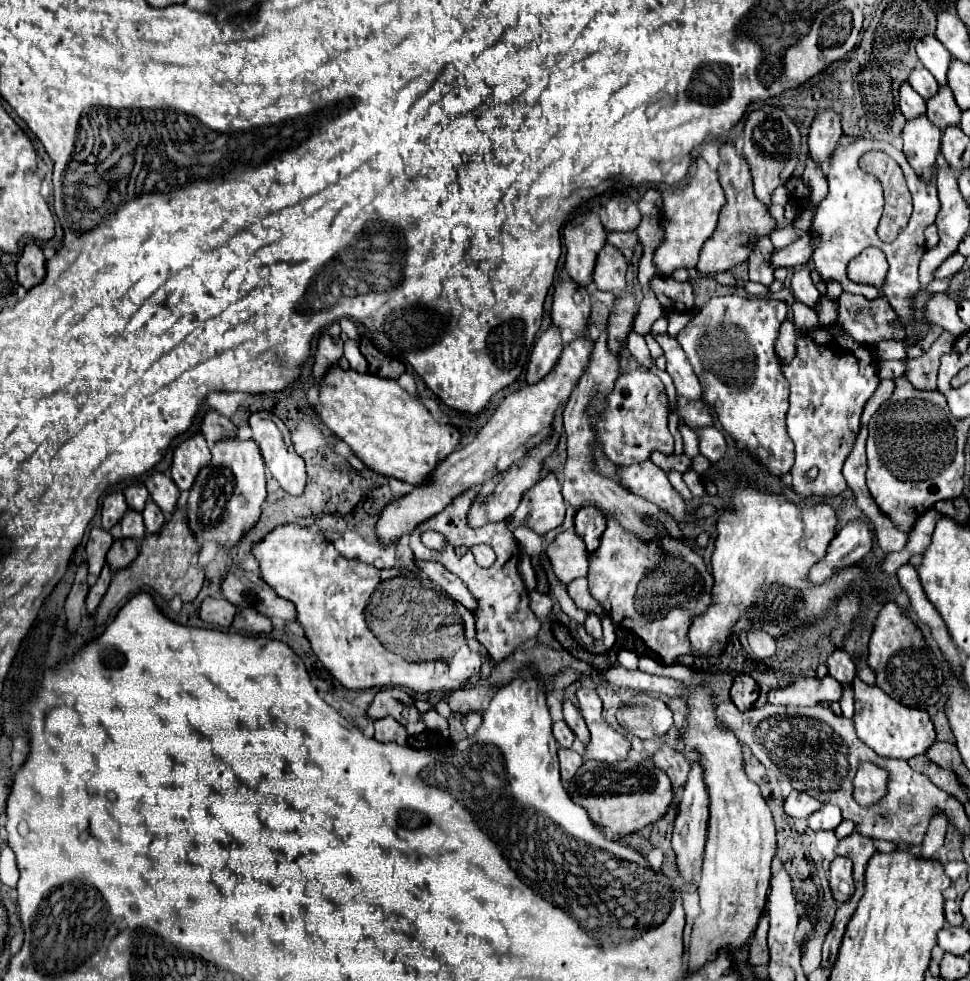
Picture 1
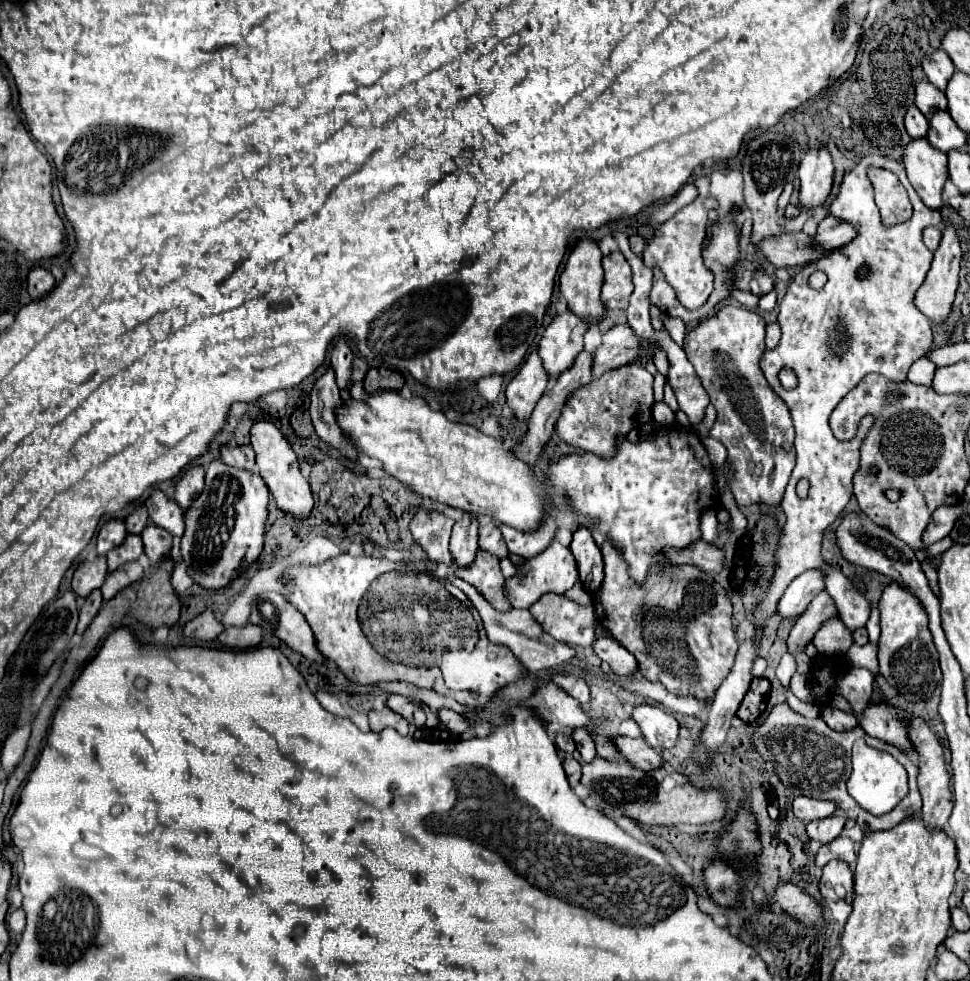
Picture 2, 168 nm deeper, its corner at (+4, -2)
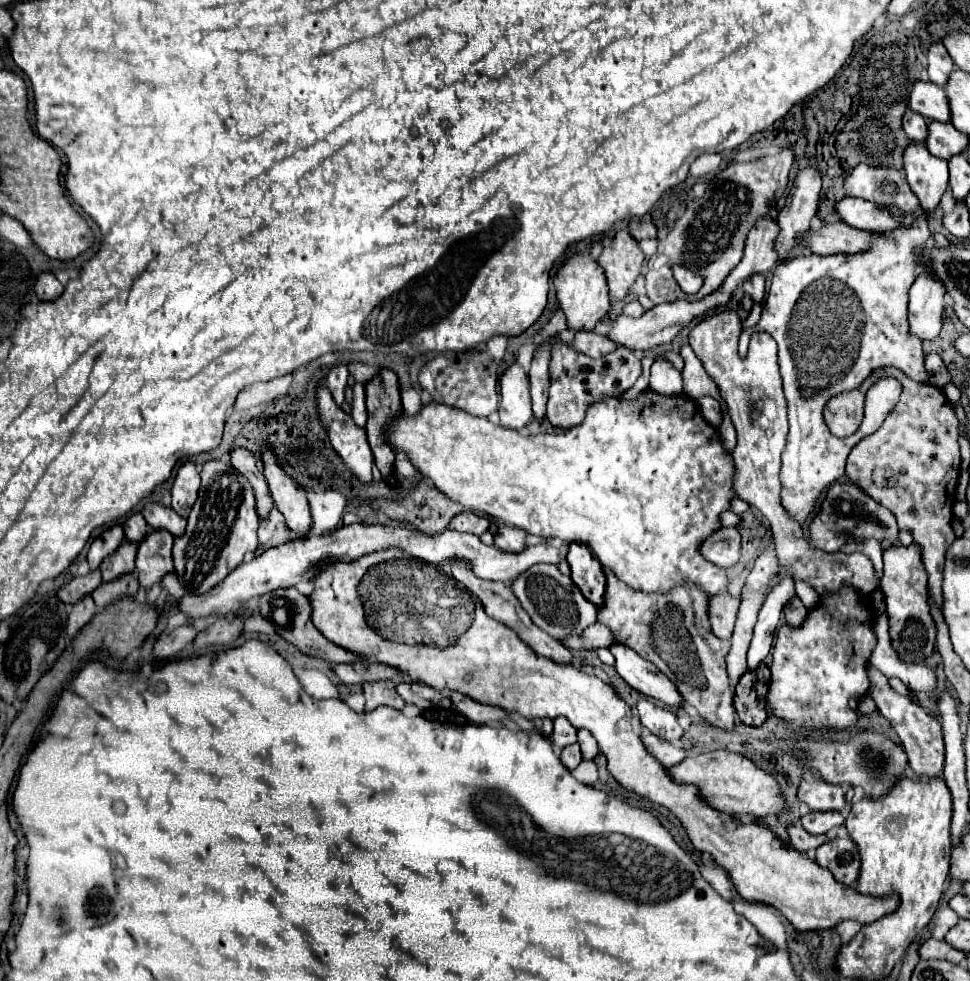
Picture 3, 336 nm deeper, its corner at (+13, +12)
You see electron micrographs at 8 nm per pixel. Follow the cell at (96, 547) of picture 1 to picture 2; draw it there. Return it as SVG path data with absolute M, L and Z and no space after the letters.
M98 555L92 561L80 561L74 571L72 591L76 593L76 597L84 599L92 589L102 587L106 573L108 573L108 567L106 567L104 555Z

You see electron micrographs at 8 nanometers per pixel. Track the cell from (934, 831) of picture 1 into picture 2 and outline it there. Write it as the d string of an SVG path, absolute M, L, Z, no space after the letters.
M912 717L910 721L910 739L912 745L916 747L918 755L920 755L920 777L918 777L918 787L922 793L922 821L924 825L930 829L944 829L944 825L950 819L952 813L952 791L950 791L950 775L946 773L946 763L944 763L944 753L942 747L936 739L936 735L928 729L928 725L920 719L920 717Z

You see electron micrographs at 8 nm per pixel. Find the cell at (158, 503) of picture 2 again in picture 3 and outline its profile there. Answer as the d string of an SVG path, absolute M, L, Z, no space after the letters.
M147 503L143 507L143 517L151 529L165 529L173 537L181 537L185 533L185 519L179 517L173 509L167 509L157 503Z

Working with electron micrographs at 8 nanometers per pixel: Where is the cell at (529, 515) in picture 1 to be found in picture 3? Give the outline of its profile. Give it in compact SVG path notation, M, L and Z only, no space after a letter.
M499 527L497 537L495 537L495 547L505 553L521 553L525 549L525 537L521 529L515 527Z

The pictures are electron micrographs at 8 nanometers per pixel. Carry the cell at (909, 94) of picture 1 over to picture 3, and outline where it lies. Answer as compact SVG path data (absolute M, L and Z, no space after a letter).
M907 109L905 117L903 117L903 129L907 133L907 137L915 143L923 143L927 139L927 123L925 117L917 115L915 111Z

